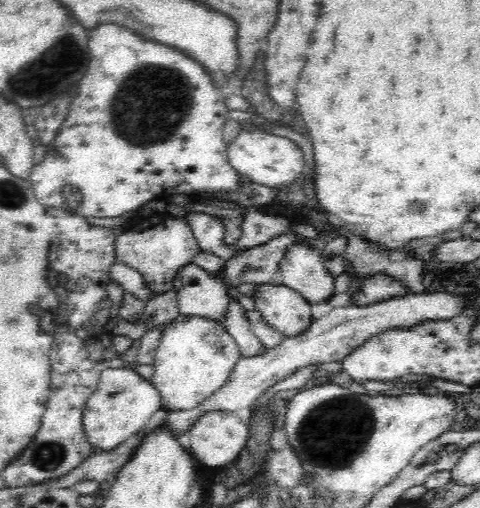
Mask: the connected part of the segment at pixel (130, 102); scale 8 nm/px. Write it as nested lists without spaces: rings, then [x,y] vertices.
[[[101,24],[97,30],[93,30],[91,32],[91,36],[88,38],[88,47],[89,47],[89,70],[85,72],[85,80],[81,80],[81,88],[80,91],[77,91],[77,94],[73,96],[72,103],[69,104],[68,115],[65,116],[64,123],[60,126],[59,132],[57,136],[52,140],[49,145],[44,146],[44,155],[43,158],[37,161],[36,165],[31,170],[31,174],[29,174],[29,182],[33,185],[33,192],[35,193],[36,199],[46,208],[57,207],[58,209],[66,209],[69,208],[67,202],[63,197],[63,186],[76,186],[77,190],[82,194],[82,200],[75,206],[74,213],[80,217],[82,216],[95,216],[97,218],[113,218],[119,216],[119,214],[125,214],[129,212],[134,212],[142,208],[145,204],[149,204],[150,200],[157,200],[157,196],[169,196],[169,193],[174,194],[184,194],[189,195],[191,198],[196,198],[199,192],[215,192],[220,193],[223,191],[233,191],[239,190],[241,188],[241,179],[239,179],[240,173],[238,173],[228,161],[228,156],[226,155],[227,143],[223,139],[223,133],[221,133],[222,128],[225,126],[225,122],[229,119],[229,110],[227,110],[227,106],[225,105],[225,95],[221,93],[220,89],[215,88],[215,84],[210,77],[210,73],[208,70],[196,60],[191,60],[191,58],[187,58],[183,52],[177,52],[177,50],[173,50],[173,48],[165,48],[163,44],[155,44],[155,42],[149,42],[149,40],[141,40],[139,36],[135,36],[133,32],[129,32],[129,30],[125,30],[125,28],[119,28],[119,26],[113,26],[113,24]]]

